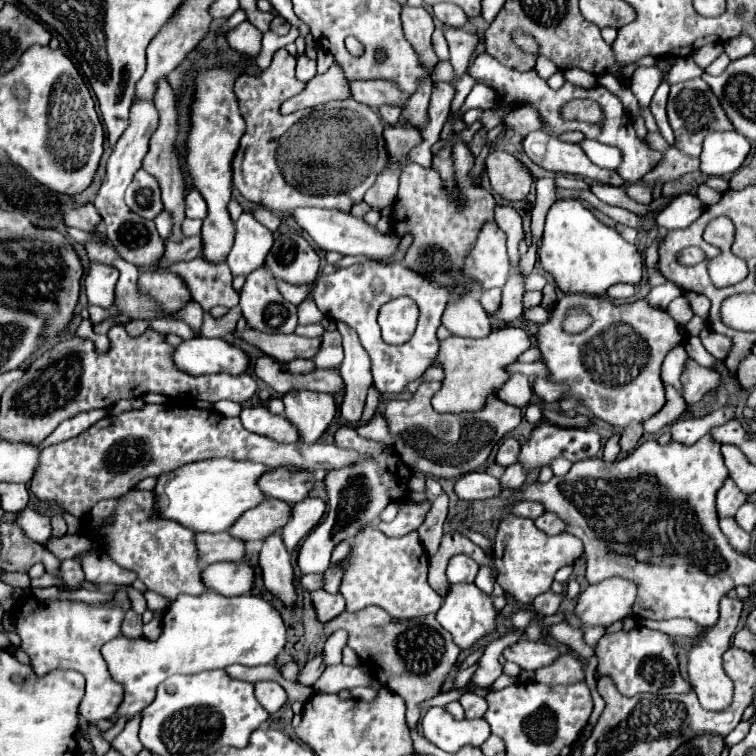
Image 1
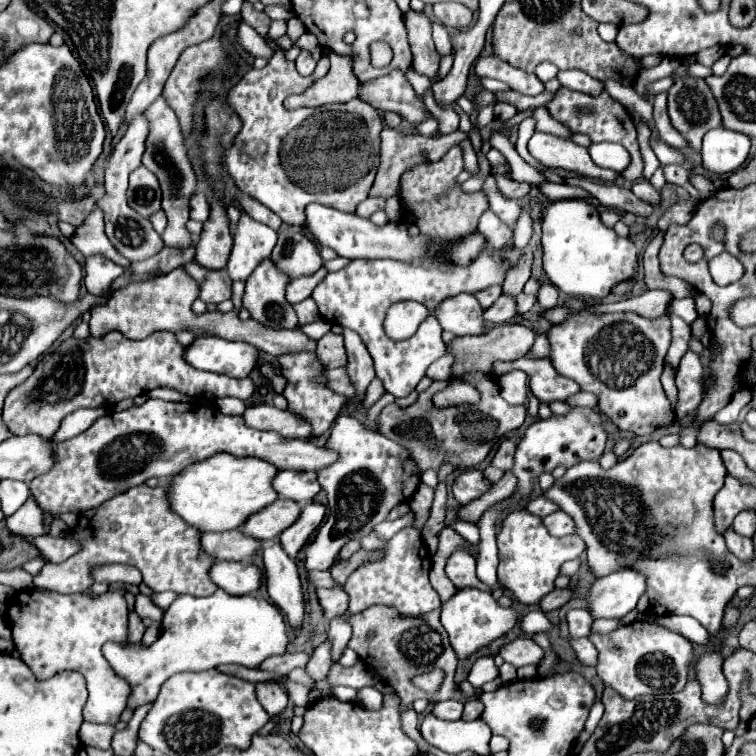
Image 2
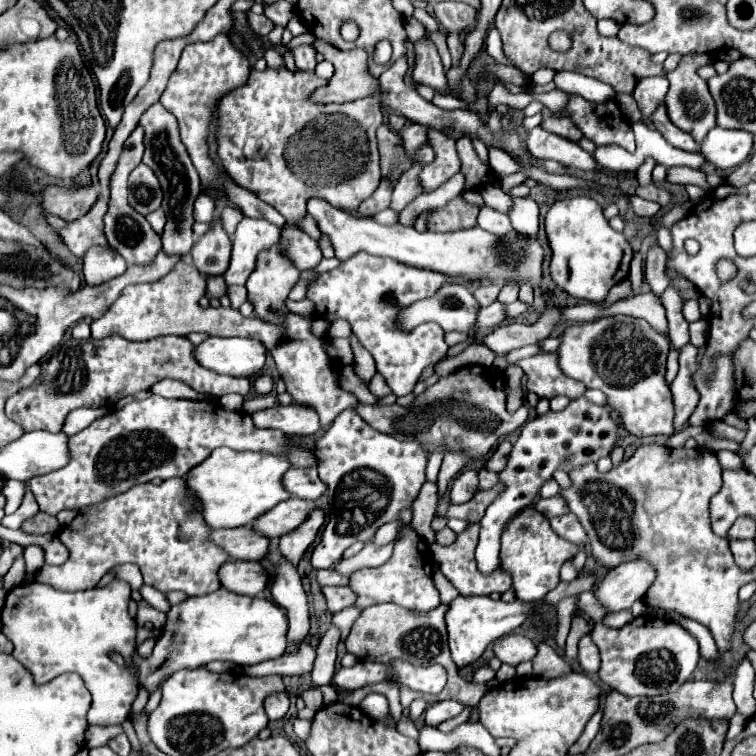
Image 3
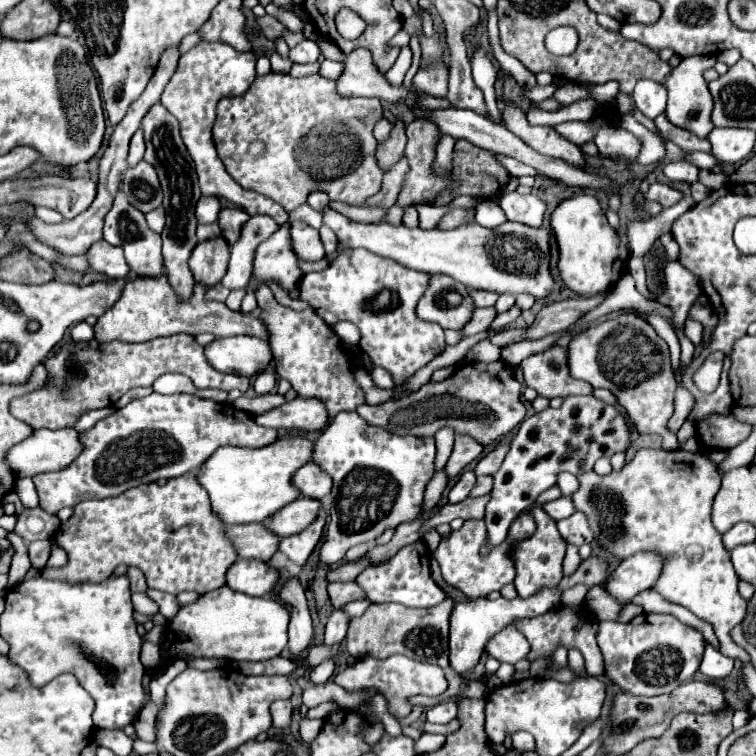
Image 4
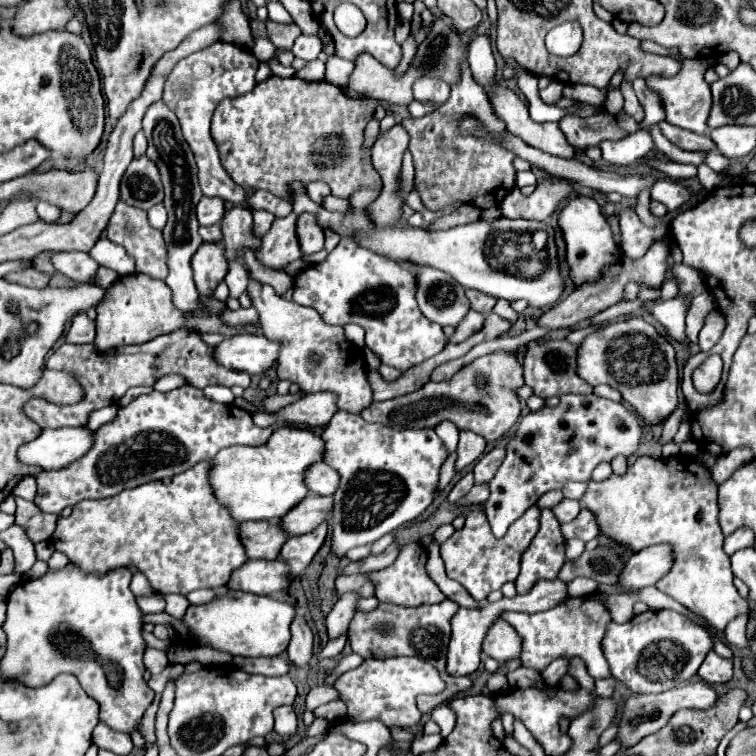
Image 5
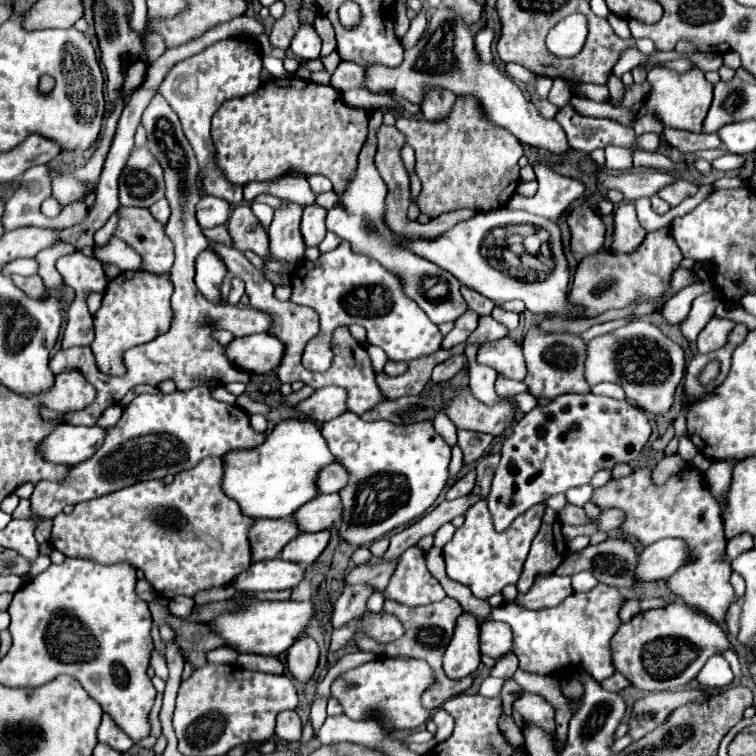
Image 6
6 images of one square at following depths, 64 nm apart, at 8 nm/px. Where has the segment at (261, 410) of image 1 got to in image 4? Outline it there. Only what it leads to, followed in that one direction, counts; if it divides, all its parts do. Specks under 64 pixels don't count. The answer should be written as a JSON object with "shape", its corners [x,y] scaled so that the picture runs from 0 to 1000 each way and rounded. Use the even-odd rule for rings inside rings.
{"shape":[[[397,526],[336,553],[339,561],[362,569],[426,569],[434,561],[434,542],[423,526]]]}

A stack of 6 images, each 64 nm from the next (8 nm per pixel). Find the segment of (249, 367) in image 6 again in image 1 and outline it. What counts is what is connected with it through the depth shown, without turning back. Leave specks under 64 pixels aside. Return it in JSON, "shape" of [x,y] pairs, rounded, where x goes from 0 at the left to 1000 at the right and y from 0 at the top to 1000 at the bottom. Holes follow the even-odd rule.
{"shape":[[[254,447],[233,460],[230,479],[238,489],[259,497],[283,492],[317,497],[325,492],[331,471],[296,447]]]}

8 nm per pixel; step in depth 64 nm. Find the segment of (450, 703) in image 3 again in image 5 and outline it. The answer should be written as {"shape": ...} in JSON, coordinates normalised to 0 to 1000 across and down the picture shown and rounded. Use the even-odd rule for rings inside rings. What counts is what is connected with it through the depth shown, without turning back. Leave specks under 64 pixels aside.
{"shape":[[[585,931],[582,937],[574,937],[569,947],[571,947],[571,952],[582,960],[582,974],[590,976],[590,974],[598,968],[601,952],[603,952],[603,947],[598,944],[598,939],[595,939],[590,931]]]}

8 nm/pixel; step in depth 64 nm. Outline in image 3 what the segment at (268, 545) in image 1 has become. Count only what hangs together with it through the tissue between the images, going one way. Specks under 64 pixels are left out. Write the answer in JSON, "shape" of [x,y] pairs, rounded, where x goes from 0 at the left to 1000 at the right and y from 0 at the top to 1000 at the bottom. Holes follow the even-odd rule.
{"shape":[[[370,741],[365,746],[362,767],[360,767],[360,791],[368,802],[378,807],[381,815],[381,849],[397,854],[410,833],[410,810],[405,783],[397,770],[397,759],[381,741]]]}

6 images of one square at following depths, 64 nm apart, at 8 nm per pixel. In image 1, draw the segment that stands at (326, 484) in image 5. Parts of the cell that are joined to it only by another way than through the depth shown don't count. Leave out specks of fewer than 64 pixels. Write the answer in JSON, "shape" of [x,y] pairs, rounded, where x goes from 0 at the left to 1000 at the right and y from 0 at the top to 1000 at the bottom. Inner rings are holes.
{"shape":[[[381,619],[357,622],[344,632],[344,646],[349,646],[354,656],[381,661],[384,667],[402,661],[410,653],[413,640],[415,640],[415,632],[410,624],[394,624]]]}

